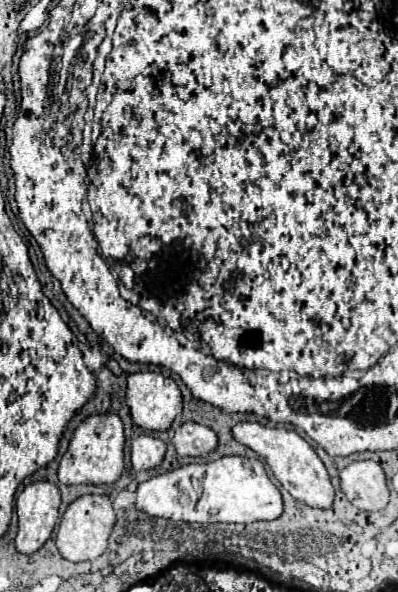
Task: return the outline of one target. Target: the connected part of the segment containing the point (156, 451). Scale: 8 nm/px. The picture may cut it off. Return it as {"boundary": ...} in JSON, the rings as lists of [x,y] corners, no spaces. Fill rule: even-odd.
{"boundary":[[[146,433],[138,435],[130,445],[130,461],[136,471],[154,469],[156,465],[160,465],[164,453],[166,453],[164,441]]]}

